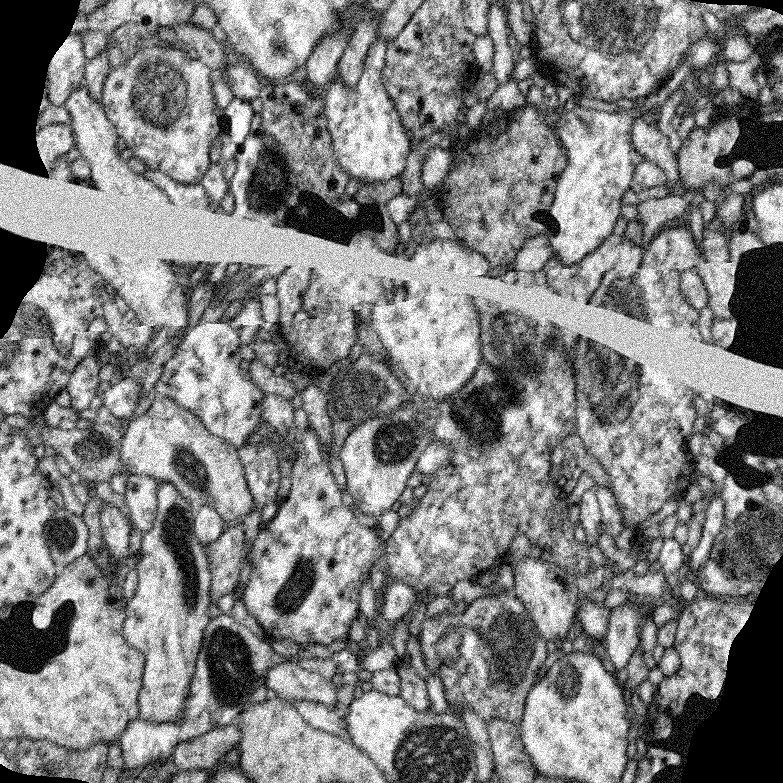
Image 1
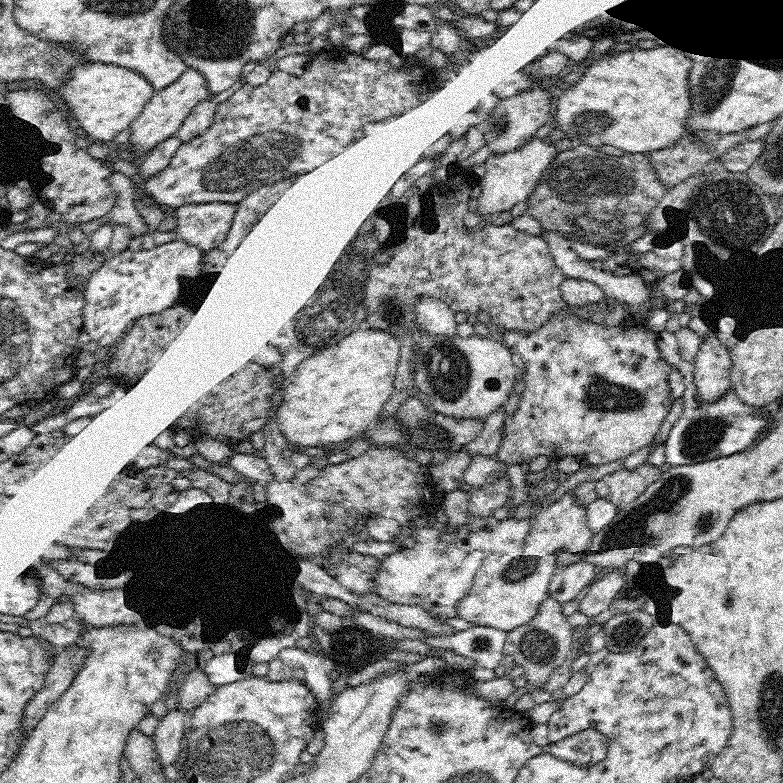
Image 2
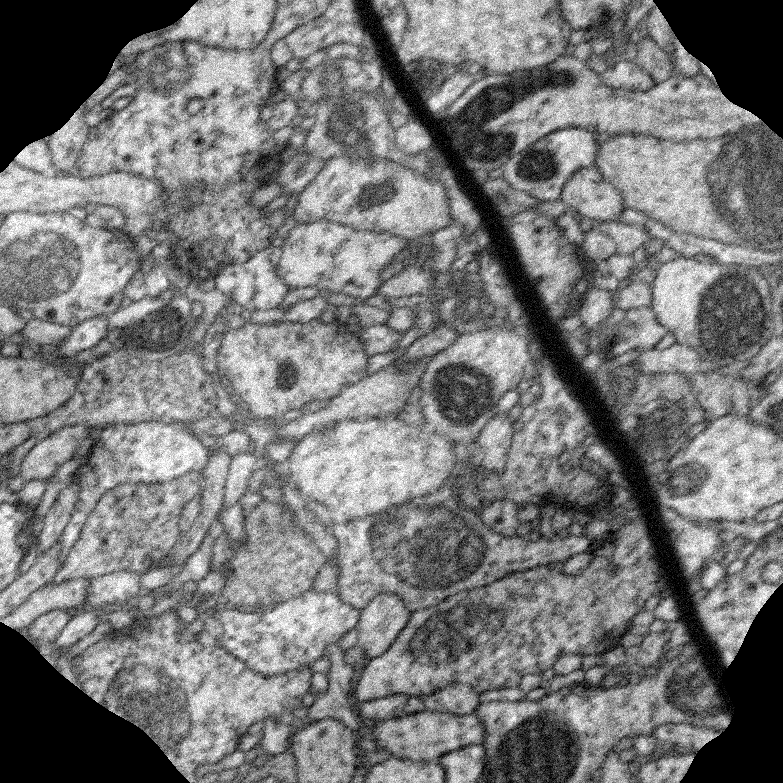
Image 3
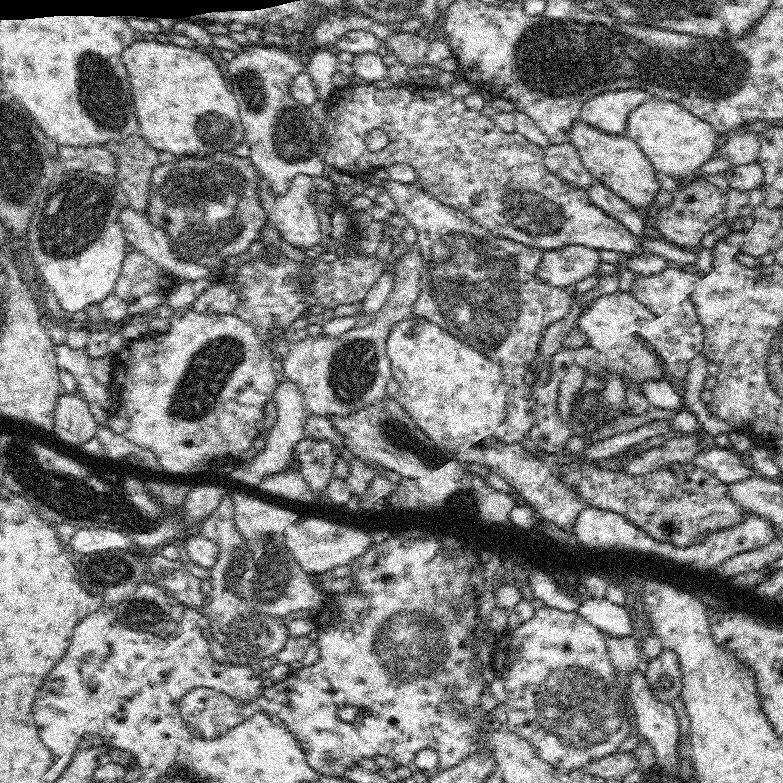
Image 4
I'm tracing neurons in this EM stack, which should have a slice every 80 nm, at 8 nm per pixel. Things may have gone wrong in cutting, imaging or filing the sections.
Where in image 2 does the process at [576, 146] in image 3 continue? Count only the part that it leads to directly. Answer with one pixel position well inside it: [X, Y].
[705, 432]

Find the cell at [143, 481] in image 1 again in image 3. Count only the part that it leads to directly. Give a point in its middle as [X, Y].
[412, 138]

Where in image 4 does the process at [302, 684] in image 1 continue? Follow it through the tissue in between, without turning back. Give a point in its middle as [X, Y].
[74, 427]

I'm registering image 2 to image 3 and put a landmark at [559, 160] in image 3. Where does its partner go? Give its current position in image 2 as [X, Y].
[712, 430]

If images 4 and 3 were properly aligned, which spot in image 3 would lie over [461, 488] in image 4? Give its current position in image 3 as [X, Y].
[304, 387]

